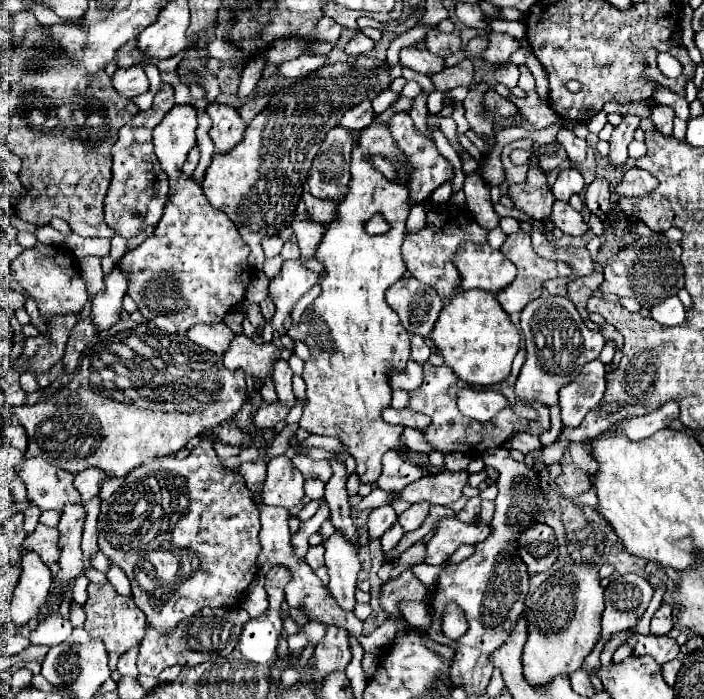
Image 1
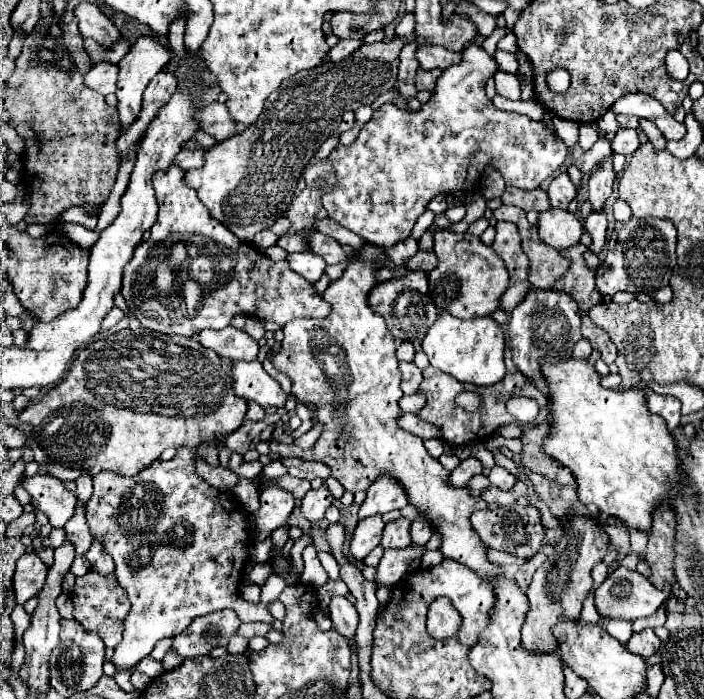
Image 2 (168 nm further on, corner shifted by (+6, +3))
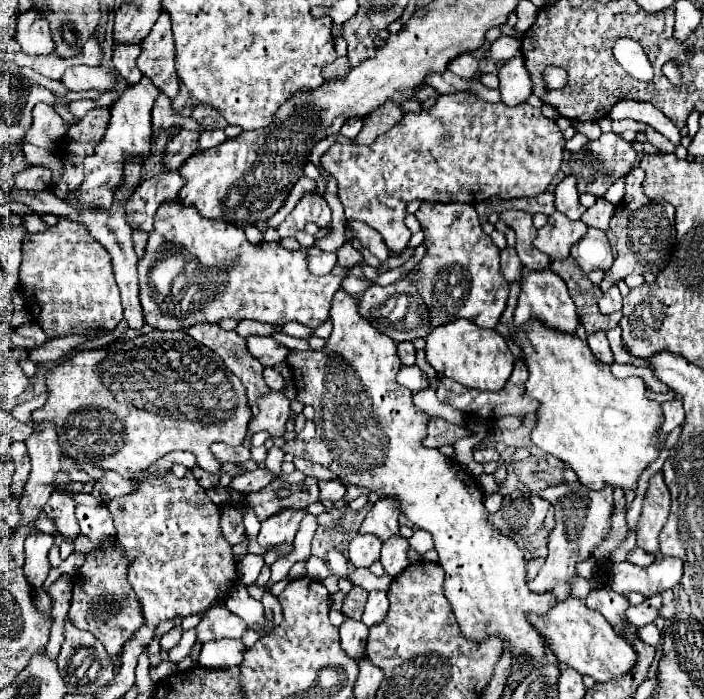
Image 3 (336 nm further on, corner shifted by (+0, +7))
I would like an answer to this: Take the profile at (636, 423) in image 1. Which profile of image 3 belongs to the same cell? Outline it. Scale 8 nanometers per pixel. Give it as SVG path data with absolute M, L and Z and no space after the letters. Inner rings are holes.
M673 399L673 401L667 401L661 405L663 409L663 415L665 415L665 421L661 425L661 431L663 433L671 433L675 427L679 427L685 419L685 411L683 411L683 405L681 405L681 399Z

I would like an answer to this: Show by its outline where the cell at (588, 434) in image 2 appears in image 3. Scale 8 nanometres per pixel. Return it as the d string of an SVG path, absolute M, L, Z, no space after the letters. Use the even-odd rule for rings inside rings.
M529 321L513 333L529 367L527 393L541 403L531 441L569 465L579 481L599 491L603 485L635 491L641 473L659 457L663 447L659 427L661 405L647 397L641 377L617 379L577 335L559 333L539 321Z

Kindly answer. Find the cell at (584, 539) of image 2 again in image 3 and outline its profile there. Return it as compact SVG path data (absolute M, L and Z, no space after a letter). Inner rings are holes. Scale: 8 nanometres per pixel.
M563 483L555 487L547 487L539 493L543 499L553 503L555 507L555 529L549 537L549 555L539 575L529 581L529 589L533 593L551 593L555 601L565 601L571 597L569 579L577 577L577 565L593 557L597 545L601 545L611 531L611 513L613 513L613 489L605 485L601 491L591 491L577 483Z

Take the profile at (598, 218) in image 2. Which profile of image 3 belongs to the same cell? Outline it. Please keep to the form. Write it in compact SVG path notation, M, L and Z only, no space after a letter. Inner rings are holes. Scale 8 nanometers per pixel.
M589 227L587 235L577 245L573 245L571 255L585 273L589 273L593 269L607 271L613 265L613 253L611 253L607 235L593 227Z

